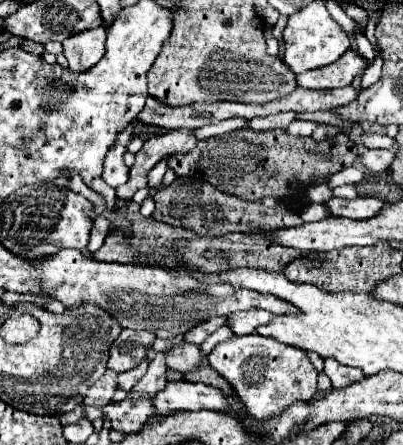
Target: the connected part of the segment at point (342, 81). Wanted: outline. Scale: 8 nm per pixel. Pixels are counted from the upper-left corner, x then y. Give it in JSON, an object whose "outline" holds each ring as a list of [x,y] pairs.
{"outline":[[[347,49],[339,63],[331,63],[331,67],[321,67],[315,71],[305,71],[297,75],[297,85],[305,89],[335,89],[335,87],[347,87],[353,83],[355,75],[363,73],[363,69],[369,63],[363,59],[363,55],[355,53],[353,49]]]}

